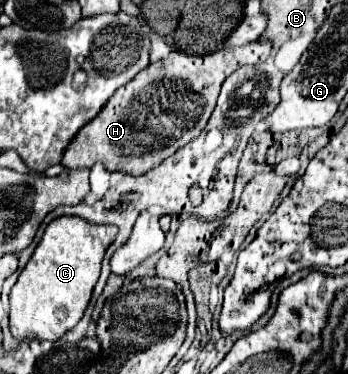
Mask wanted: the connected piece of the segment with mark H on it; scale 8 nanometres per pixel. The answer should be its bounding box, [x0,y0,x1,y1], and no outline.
[61,40,271,176]

